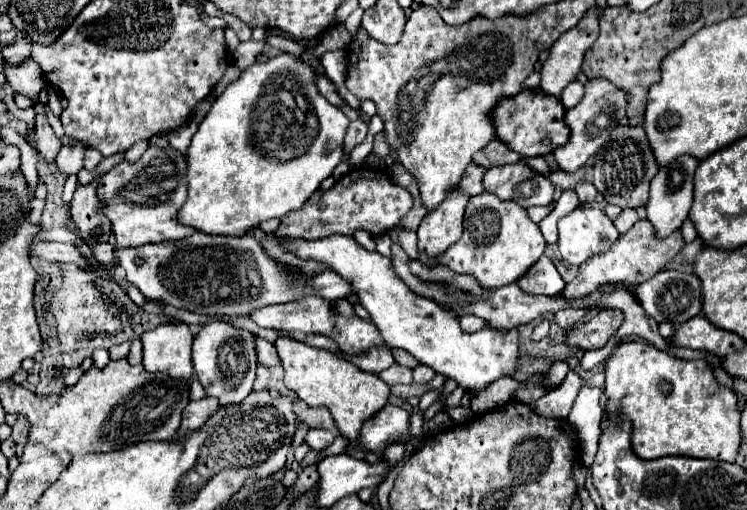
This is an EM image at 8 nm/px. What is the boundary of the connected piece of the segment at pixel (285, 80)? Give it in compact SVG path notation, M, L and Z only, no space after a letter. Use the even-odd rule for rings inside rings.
M280 54L276 58L270 58L266 62L256 62L250 68L242 70L240 78L232 84L228 84L228 88L218 96L218 100L212 104L210 112L206 114L206 118L202 120L202 124L198 126L198 132L192 138L192 144L186 152L186 160L188 160L188 200L182 206L182 210L178 212L178 220L182 220L182 224L198 228L204 234L226 234L226 236L242 236L246 230L254 228L256 224L270 220L270 218L282 218L292 210L298 210L304 206L304 202L318 190L320 182L326 180L332 170L342 162L344 158L344 136L348 130L350 120L346 118L346 114L332 106L320 92L318 86L314 84L316 80L316 70L312 66L308 66L306 62L302 62L302 58L294 56L294 54Z

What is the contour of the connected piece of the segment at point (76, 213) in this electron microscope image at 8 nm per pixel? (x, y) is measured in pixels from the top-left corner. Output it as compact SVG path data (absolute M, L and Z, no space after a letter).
M96 176L90 184L78 184L70 202L72 220L88 244L106 242L110 236L110 220L106 218L102 200L98 200L96 194L98 178L100 176Z

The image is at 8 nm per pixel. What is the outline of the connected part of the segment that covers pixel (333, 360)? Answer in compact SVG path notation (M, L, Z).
M276 330L274 346L278 350L278 356L286 372L284 384L292 392L296 392L296 396L304 400L308 406L326 406L332 412L336 428L348 440L356 440L362 422L372 418L388 402L390 386L380 376L360 370L356 364L344 360L336 352L308 346L304 342L294 340L288 332L278 332L278 330Z

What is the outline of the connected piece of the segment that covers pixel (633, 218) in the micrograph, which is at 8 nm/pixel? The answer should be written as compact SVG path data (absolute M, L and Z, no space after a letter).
M624 208L624 210L620 212L620 216L614 220L614 226L618 228L620 234L624 234L624 232L628 232L638 220L640 220L640 218L638 218L638 214L636 214L634 208Z

